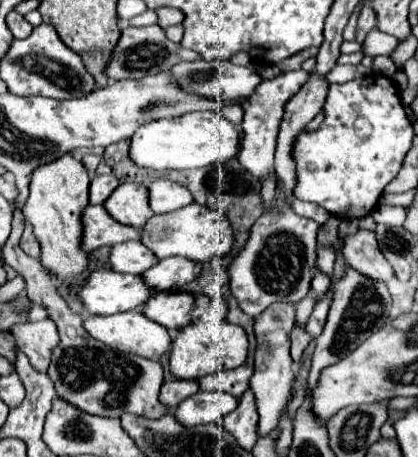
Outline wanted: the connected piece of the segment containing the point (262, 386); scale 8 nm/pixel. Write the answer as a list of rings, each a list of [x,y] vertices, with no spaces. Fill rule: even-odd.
[[[274,303],[270,305],[260,317],[256,317],[254,323],[254,333],[256,333],[256,359],[254,359],[254,377],[250,379],[250,389],[256,395],[256,403],[258,403],[258,437],[268,435],[272,429],[278,427],[282,409],[286,409],[286,405],[292,399],[292,387],[296,381],[296,373],[292,369],[294,361],[290,357],[290,331],[294,327],[294,319],[296,317],[296,309],[294,305],[282,305],[282,303]]]

